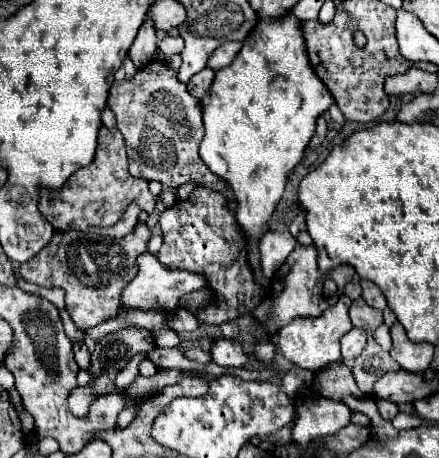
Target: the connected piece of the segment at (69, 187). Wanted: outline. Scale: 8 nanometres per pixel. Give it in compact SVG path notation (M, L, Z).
M105 125L99 129L97 151L91 165L77 169L67 183L59 191L51 191L41 187L39 189L39 211L47 221L53 225L55 231L89 231L91 227L113 229L117 225L125 225L125 235L137 225L137 215L141 211L151 213L155 209L157 197L151 195L147 181L131 177L127 173L127 153L125 141L119 131L111 131Z

